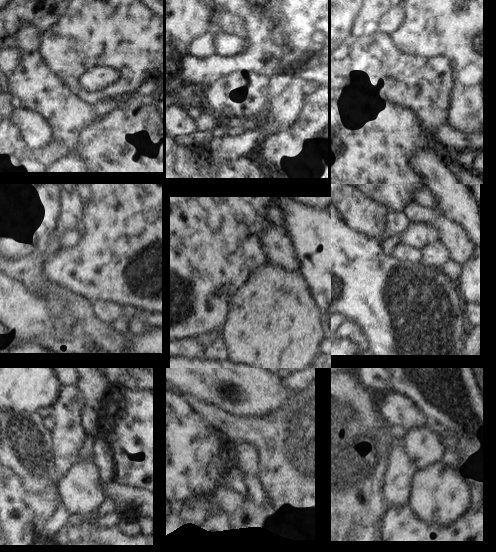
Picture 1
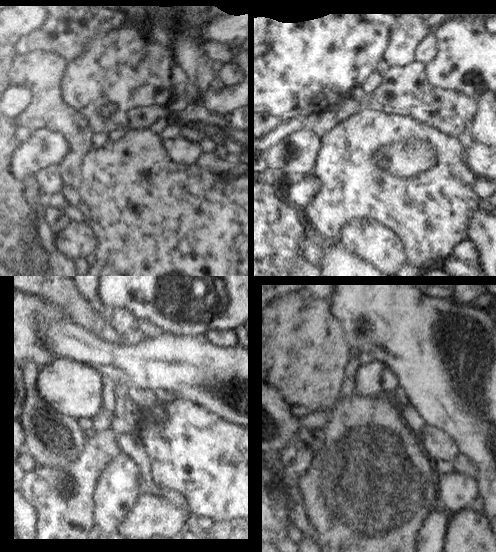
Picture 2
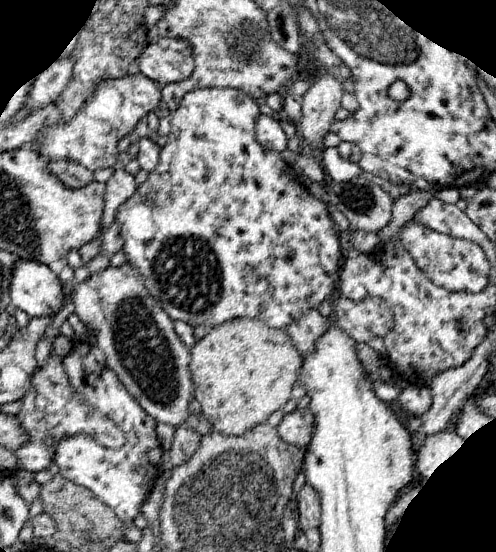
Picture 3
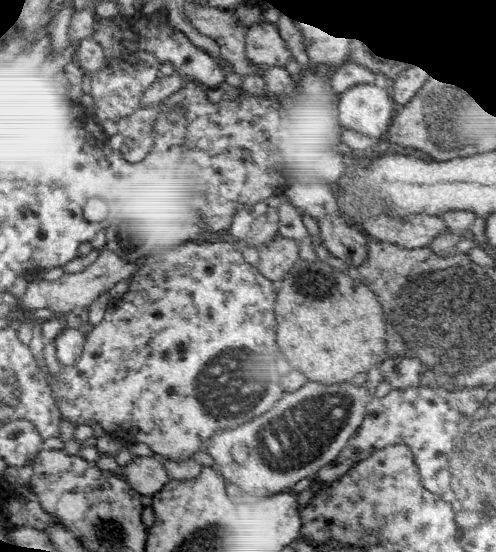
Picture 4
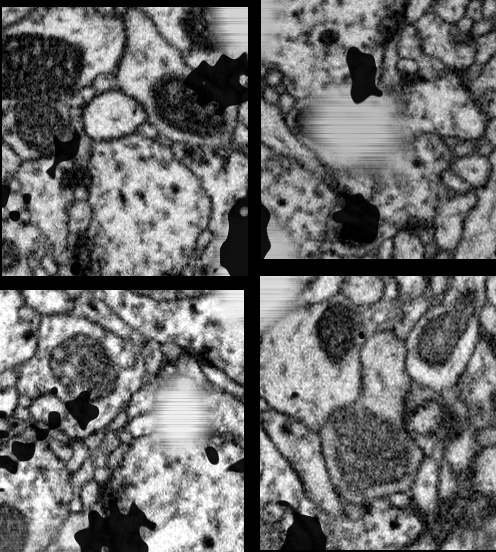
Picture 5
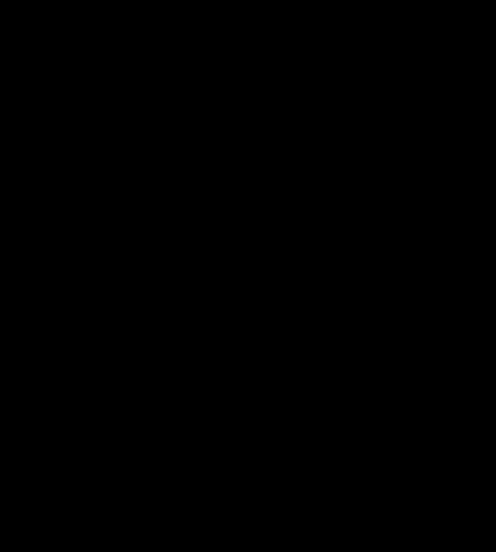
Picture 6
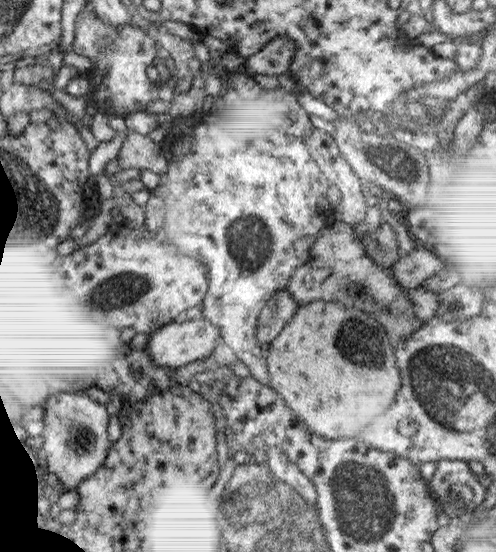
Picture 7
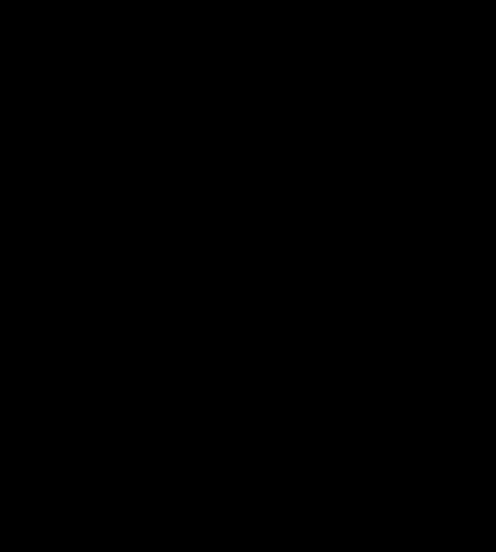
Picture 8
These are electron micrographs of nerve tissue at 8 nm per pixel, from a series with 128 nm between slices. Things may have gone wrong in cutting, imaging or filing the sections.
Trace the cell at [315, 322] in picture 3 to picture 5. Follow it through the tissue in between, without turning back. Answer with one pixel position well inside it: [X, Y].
[364, 288]

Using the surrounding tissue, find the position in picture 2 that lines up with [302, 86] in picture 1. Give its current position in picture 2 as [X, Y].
[318, 121]

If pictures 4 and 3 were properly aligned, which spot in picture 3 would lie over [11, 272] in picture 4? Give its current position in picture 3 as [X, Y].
[344, 84]

